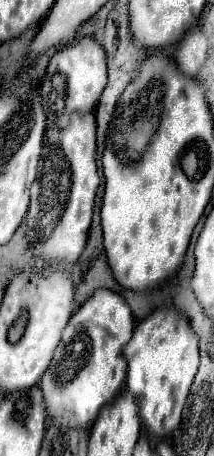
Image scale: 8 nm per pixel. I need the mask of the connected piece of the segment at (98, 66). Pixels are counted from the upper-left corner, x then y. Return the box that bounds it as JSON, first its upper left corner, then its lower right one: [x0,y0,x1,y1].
[43,36,107,112]

